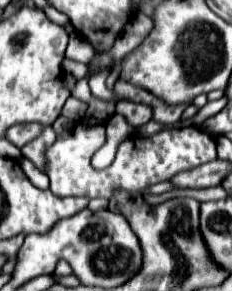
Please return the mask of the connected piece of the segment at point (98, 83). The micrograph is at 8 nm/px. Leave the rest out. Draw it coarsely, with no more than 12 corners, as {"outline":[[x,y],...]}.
{"outline":[[111,70],[89,78],[93,96],[111,100],[107,80]]}

